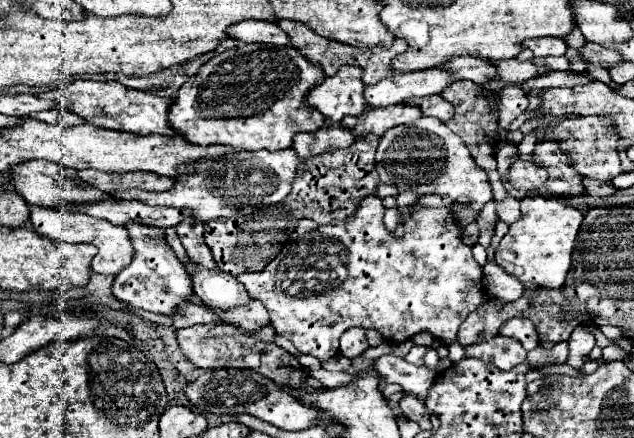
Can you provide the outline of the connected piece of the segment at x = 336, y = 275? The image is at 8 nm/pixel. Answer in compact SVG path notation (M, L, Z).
M370 194L370 196L364 196L358 204L358 208L354 210L352 216L344 218L344 220L336 220L334 224L322 224L322 226L316 226L314 220L310 218L304 218L304 220L298 220L298 226L290 232L290 238L286 240L286 244L282 246L280 254L262 270L262 272L242 272L238 274L238 280L246 286L246 290L250 292L252 298L260 300L268 314L270 314L270 322L274 326L274 330L288 338L302 354L310 354L310 356L316 356L318 360L326 362L330 358L334 358L338 354L338 346L340 346L340 336L344 330L352 328L352 326L362 326L362 328L372 328L376 332L380 332L386 340L392 340L392 342L406 342L408 338L412 338L414 334L418 332L430 332L434 334L438 340L442 340L444 344L452 344L456 342L456 332L458 332L458 326L466 320L466 316L470 312L474 312L474 308L482 306L484 302L488 302L488 296L486 296L486 290L484 286L480 284L482 282L482 266L474 260L472 252L470 252L470 246L466 246L462 240L460 240L460 230L458 230L458 224L454 224L454 218L450 214L448 208L428 208L428 210L420 210L420 212L414 212L410 214L406 220L406 232L402 238L396 238L392 236L384 222L382 222L382 212L380 212L380 198Z

